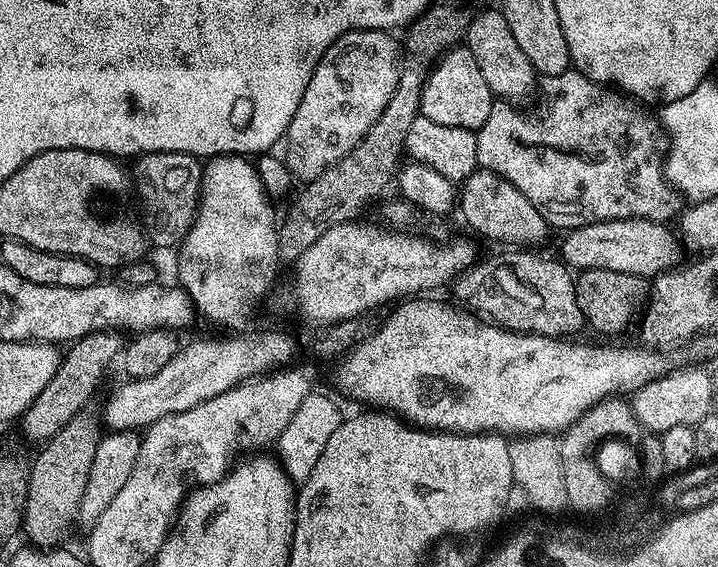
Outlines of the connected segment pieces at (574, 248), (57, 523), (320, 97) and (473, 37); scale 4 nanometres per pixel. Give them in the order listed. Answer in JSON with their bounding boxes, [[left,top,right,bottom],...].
[[559,218,682,278],[24,410,102,547],[286,28,402,181],[466,10,538,102]]

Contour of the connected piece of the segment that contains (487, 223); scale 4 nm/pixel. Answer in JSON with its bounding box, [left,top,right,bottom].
[458,170,550,250]

